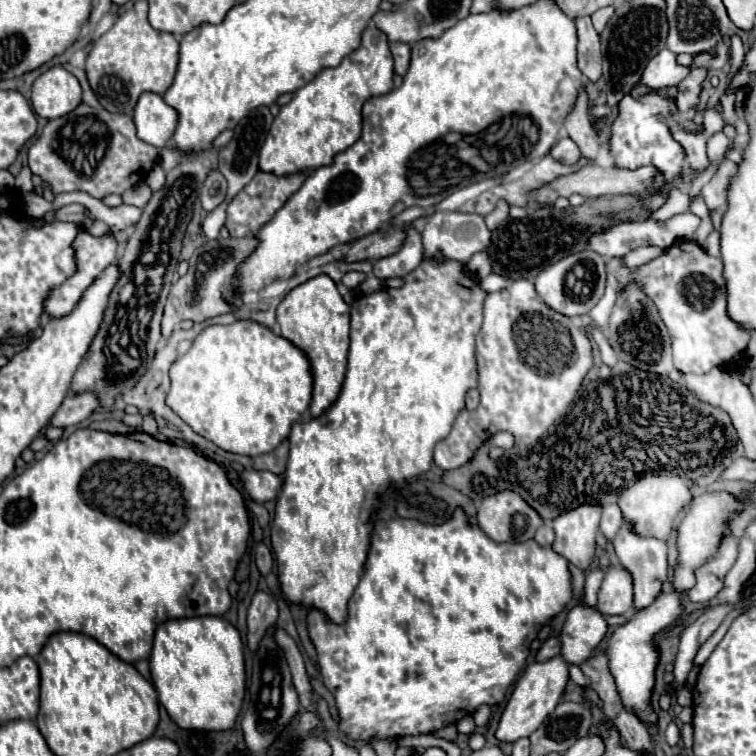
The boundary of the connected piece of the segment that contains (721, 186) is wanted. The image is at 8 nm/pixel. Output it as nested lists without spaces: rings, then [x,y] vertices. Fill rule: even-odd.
[[[724,160],[718,168],[718,172],[714,174],[714,178],[702,188],[702,196],[704,202],[708,206],[708,210],[722,210],[726,206],[726,188],[730,184],[730,176],[734,176],[734,172],[738,170],[738,166],[732,160]]]

